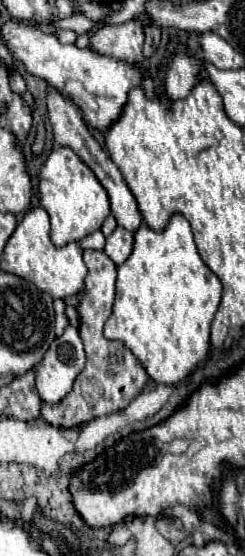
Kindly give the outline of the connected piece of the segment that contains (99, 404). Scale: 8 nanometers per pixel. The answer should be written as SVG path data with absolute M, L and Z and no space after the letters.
M83 249L83 261L89 269L85 277L83 297L79 299L79 335L85 345L85 367L77 375L73 383L73 391L59 405L43 405L41 417L53 427L77 427L81 423L89 423L97 417L111 415L123 411L145 387L147 373L139 365L139 361L127 351L119 341L107 341L103 337L103 325L111 317L113 301L115 301L115 277L117 265L105 255L105 251Z

